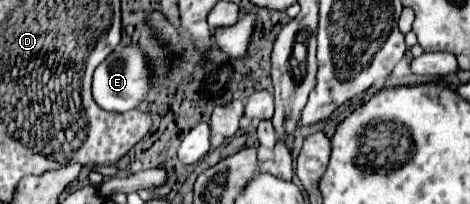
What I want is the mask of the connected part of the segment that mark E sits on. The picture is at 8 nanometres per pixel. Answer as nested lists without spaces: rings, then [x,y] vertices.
[[[118,46],[94,72],[94,100],[108,112],[126,112],[138,106],[148,88],[148,66],[140,50]]]

